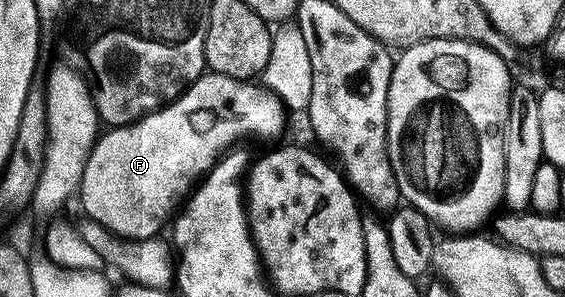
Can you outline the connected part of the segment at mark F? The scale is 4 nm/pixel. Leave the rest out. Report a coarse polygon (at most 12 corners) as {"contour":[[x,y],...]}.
{"contour":[[204,73],[100,134],[82,214],[156,236],[238,139],[282,133],[267,87]]}

